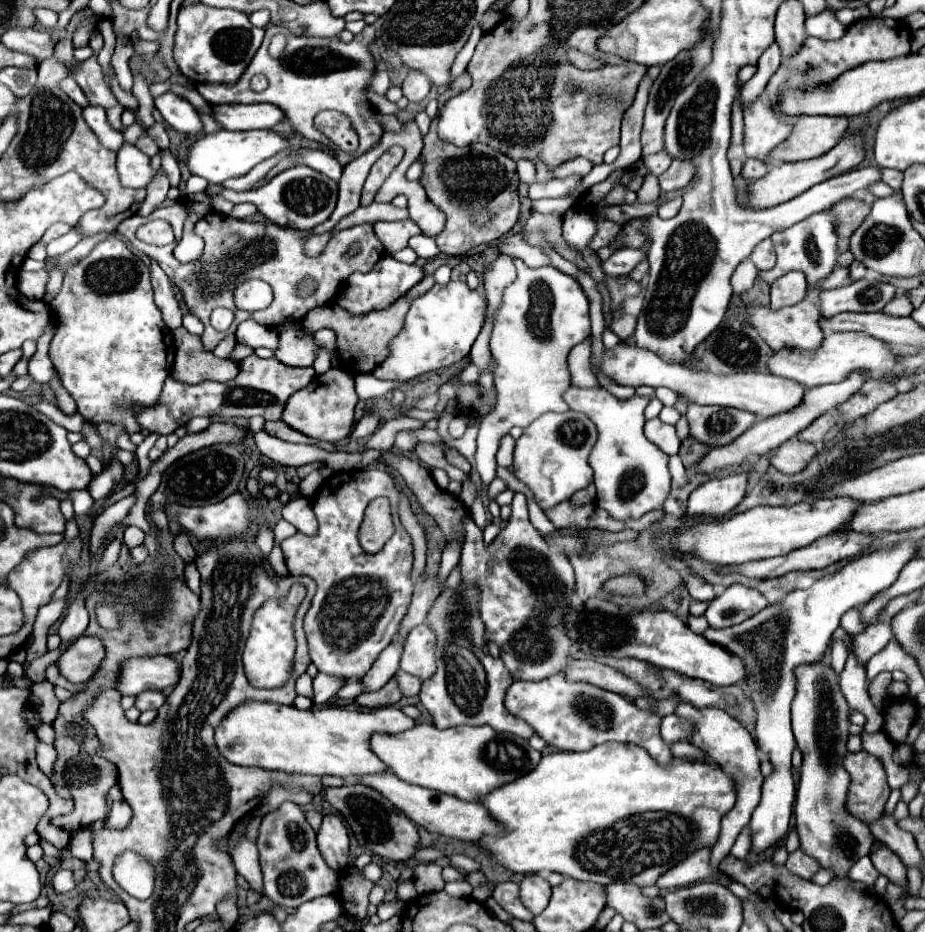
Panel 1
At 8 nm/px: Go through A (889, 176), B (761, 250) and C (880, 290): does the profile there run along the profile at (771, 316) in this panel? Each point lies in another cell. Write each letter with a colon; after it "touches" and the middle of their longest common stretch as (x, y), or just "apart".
A: apart
B: apart
C: touches (819, 308)

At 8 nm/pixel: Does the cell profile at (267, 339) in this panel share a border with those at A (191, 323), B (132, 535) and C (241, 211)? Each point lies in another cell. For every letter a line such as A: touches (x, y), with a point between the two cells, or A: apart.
A: apart
B: apart
C: apart

